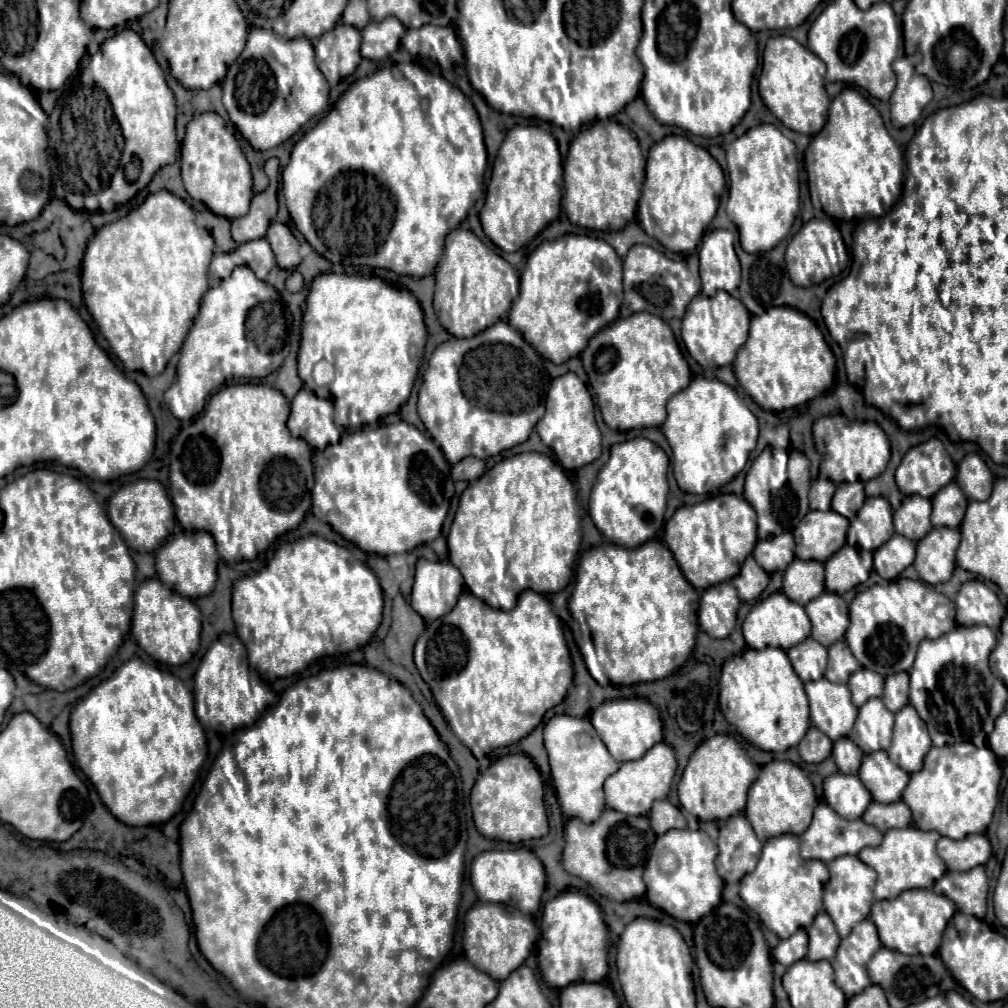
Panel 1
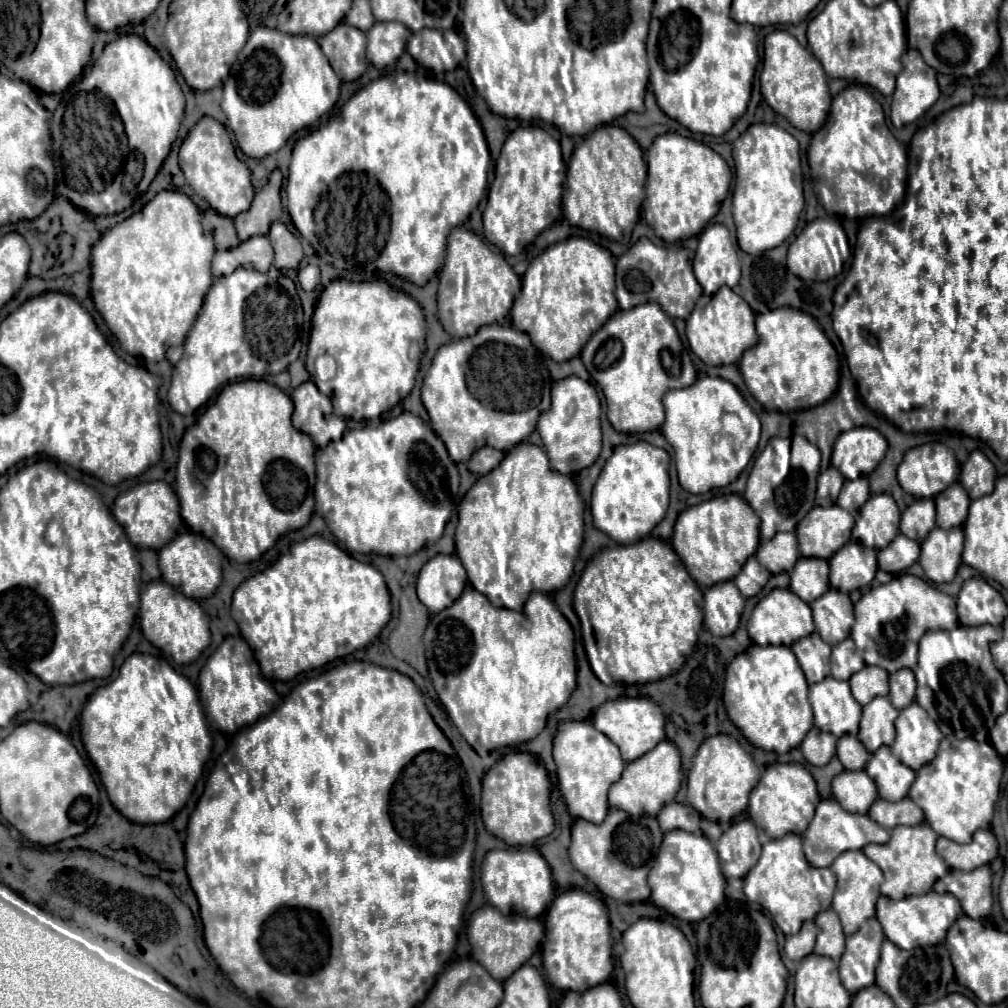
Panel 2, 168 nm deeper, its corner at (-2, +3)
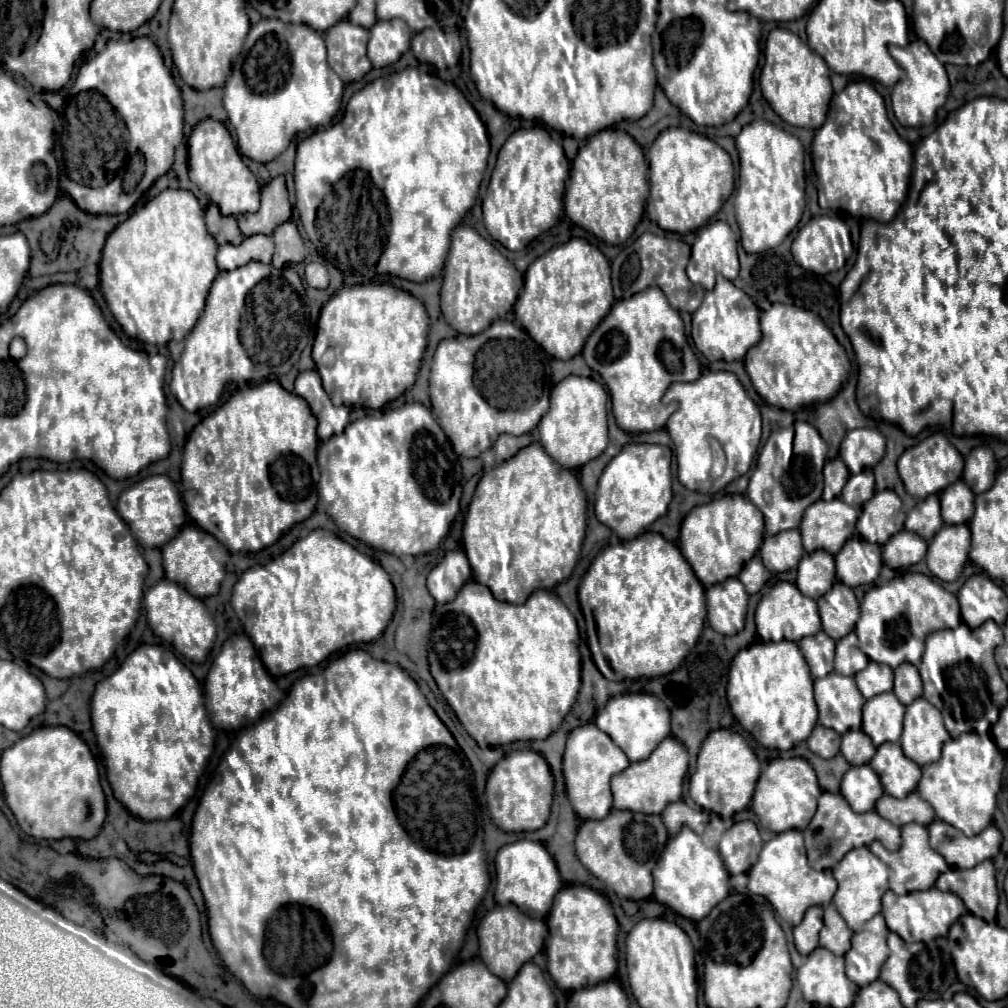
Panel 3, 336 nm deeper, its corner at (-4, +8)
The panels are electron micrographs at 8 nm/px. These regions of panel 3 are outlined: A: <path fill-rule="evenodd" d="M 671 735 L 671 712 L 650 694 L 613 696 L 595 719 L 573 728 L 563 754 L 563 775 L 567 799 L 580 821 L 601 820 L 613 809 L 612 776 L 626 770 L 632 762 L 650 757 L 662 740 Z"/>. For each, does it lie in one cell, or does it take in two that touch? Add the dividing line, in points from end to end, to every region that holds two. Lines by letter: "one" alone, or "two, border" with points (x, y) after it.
A: two, border (593, 721), (621, 749), (631, 762)

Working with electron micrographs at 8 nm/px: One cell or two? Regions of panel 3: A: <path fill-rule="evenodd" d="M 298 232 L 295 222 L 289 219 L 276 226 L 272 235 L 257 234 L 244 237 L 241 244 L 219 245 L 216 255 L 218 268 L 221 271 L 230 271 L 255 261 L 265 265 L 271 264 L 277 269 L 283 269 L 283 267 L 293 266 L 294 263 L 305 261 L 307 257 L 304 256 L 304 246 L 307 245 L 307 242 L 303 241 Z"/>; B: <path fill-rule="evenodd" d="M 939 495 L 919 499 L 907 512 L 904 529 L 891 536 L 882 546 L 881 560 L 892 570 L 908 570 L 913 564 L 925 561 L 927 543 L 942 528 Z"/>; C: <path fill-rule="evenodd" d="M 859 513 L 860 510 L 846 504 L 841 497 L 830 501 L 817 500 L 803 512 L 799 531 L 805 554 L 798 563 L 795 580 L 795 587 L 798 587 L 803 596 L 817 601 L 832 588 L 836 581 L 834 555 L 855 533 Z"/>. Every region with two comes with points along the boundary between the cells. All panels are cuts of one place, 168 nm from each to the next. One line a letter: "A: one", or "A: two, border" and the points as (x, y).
A: two, border (271, 235), (270, 237), (274, 244), (271, 263)
B: two, border (904, 529), (917, 533), (927, 542)
C: two, border (805, 553), (824, 550), (833, 555)

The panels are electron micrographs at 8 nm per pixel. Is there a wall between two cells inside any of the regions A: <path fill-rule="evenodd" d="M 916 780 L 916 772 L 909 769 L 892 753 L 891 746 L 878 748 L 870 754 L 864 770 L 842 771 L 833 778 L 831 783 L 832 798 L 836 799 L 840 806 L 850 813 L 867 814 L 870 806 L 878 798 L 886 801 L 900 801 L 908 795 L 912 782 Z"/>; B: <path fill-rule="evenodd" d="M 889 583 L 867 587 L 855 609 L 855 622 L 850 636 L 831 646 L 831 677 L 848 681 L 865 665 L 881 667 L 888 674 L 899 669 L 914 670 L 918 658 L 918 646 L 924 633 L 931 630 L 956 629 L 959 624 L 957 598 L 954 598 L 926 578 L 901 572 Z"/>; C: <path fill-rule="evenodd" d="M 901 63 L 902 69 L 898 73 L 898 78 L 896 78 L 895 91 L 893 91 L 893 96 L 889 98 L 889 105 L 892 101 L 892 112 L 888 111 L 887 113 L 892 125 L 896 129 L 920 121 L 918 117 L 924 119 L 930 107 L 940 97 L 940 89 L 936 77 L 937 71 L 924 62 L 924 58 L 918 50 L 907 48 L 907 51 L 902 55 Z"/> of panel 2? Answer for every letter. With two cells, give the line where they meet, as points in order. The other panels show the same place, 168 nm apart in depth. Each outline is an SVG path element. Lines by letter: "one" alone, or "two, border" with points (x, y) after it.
A: two, border (862, 770), (873, 780), (879, 797)
B: two, border (850, 636), (856, 651), (865, 664)
C: one

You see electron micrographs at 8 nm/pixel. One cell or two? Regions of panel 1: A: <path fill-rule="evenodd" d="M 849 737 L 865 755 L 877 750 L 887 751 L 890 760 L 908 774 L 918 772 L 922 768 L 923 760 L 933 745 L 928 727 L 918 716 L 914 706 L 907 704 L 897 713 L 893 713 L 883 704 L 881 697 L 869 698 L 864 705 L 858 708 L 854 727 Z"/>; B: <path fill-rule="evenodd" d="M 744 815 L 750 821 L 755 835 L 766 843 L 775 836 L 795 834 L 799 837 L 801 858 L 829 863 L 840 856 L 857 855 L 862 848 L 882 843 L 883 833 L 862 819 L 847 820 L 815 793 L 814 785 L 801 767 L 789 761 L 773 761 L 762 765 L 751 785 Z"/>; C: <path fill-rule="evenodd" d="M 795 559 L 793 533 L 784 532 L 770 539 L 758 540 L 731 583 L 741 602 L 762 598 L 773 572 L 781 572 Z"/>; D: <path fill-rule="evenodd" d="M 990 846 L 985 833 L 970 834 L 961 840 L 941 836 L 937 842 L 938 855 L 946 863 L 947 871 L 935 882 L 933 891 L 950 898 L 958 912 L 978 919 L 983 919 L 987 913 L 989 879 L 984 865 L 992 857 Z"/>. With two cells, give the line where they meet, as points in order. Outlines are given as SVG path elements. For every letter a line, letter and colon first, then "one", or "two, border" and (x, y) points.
A: two, border (895, 713), (890, 744), (887, 750)
B: two, border (820, 799), (813, 809), (809, 825), (800, 836)
C: two, border (751, 554), (757, 565), (770, 574)
D: two, border (983, 865), (980, 864), (965, 871), (947, 870)

